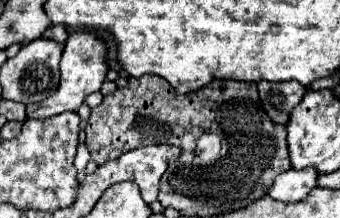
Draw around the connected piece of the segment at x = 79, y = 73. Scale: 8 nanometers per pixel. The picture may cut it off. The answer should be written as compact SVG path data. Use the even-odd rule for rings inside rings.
M71 32L65 42L65 52L61 58L61 82L59 82L57 92L53 96L45 98L43 102L27 104L27 118L49 118L49 116L57 116L67 110L77 112L89 94L99 92L99 88L107 76L107 70L109 68L107 68L105 42L91 32Z

